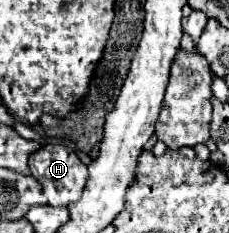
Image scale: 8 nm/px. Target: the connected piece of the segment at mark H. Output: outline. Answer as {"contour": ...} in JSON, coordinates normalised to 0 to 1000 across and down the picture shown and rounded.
{"contour":[[[188,622],[127,674],[135,751],[162,760],[223,888],[284,888],[354,845],[380,717],[293,622]]]}

